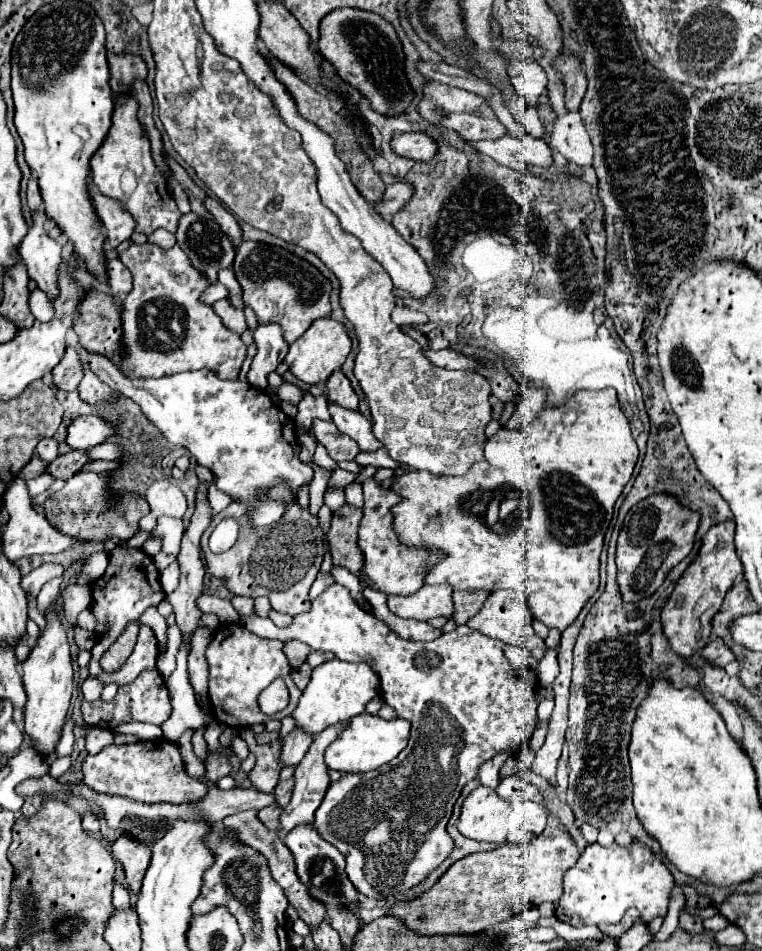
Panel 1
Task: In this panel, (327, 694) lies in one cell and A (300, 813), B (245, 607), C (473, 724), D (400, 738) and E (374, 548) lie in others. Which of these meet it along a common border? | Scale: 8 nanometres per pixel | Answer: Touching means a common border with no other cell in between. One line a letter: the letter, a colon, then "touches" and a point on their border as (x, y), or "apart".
A: touches (328, 727)
B: apart
C: touches (369, 665)
D: touches (355, 715)
E: apart

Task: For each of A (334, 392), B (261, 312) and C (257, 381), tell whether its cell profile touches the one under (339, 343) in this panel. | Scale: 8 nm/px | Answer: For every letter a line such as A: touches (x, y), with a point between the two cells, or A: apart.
A: touches (331, 374)
B: touches (307, 329)
C: touches (286, 353)

